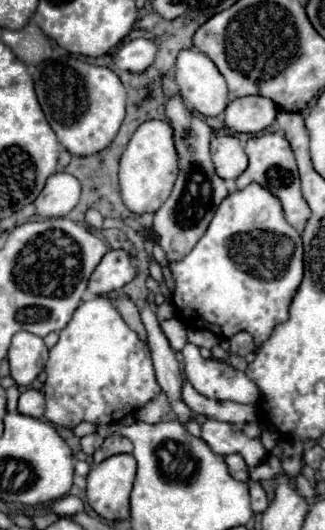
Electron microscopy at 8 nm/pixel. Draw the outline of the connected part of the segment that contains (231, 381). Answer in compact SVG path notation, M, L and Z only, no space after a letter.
M194 343L184 345L182 357L184 377L204 397L218 401L228 399L236 403L258 403L258 387L246 377L246 373L234 369L226 361L202 359L200 349Z

